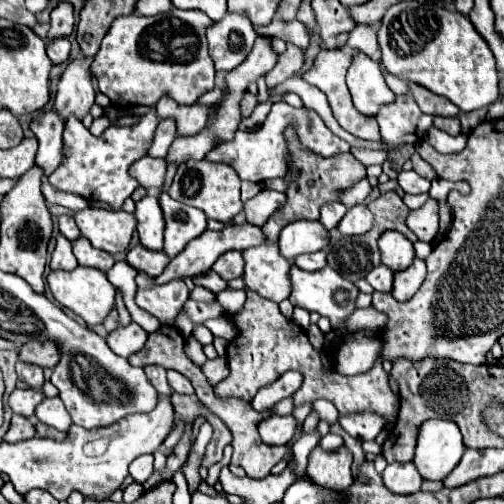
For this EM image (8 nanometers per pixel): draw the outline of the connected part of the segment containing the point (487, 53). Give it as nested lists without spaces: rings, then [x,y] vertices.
[[[397,2],[385,12],[377,34],[385,72],[451,100],[461,112],[485,108],[499,98],[493,52],[467,16],[419,2]]]

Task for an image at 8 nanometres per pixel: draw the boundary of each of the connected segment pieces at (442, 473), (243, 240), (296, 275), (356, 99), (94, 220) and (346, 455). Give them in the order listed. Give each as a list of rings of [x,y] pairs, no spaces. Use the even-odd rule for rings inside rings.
[[[427,420],[419,430],[413,464],[421,478],[443,480],[465,452],[463,436],[455,422]]]
[[[241,224],[241,226],[225,226],[221,232],[211,232],[211,230],[205,230],[199,238],[195,238],[191,244],[187,244],[187,248],[177,256],[173,258],[167,268],[163,270],[161,276],[155,278],[155,284],[167,284],[175,278],[181,278],[181,280],[187,280],[187,278],[195,278],[207,270],[211,270],[213,262],[227,250],[247,250],[251,246],[259,246],[265,242],[265,236],[261,232],[261,228],[255,228],[251,224]]]
[[[291,266],[291,284],[293,284],[293,292],[289,296],[291,304],[329,318],[333,330],[335,328],[345,328],[349,316],[357,308],[355,300],[359,296],[359,288],[329,266],[321,268],[317,272],[305,272],[305,270],[299,270],[297,266]]]
[[[355,52],[353,64],[347,72],[347,86],[353,96],[353,106],[363,116],[377,116],[383,104],[391,104],[395,94],[387,88],[381,66],[363,52]]]
[[[85,208],[75,212],[75,222],[79,232],[99,250],[109,254],[125,252],[129,248],[131,236],[135,232],[137,220],[133,214],[123,210],[103,210],[103,208]]]
[[[317,446],[309,454],[307,476],[311,476],[311,480],[315,480],[319,486],[339,492],[353,484],[351,462],[353,454],[345,446],[333,452],[327,452],[321,446]]]

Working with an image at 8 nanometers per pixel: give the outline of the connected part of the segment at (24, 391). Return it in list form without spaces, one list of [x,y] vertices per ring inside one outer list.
[[[17,388],[11,392],[9,396],[9,406],[15,414],[31,418],[35,414],[37,404],[43,400],[45,396],[41,392],[35,392],[33,388]]]

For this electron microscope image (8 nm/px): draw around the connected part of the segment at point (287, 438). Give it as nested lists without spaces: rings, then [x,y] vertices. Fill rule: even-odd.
[[[275,414],[269,420],[263,420],[259,424],[259,434],[261,434],[265,444],[281,446],[281,444],[291,442],[291,438],[295,436],[297,426],[299,426],[299,422],[293,414],[287,414],[287,416],[277,416]]]

